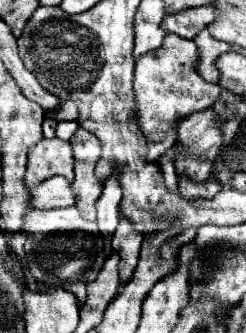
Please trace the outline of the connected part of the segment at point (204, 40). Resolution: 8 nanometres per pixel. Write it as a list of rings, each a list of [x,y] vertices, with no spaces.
[[[202,30],[198,38],[194,38],[194,42],[198,46],[198,52],[202,54],[202,66],[198,66],[198,74],[206,82],[214,82],[214,58],[218,58],[218,54],[228,52],[230,44],[214,40],[208,30]]]

